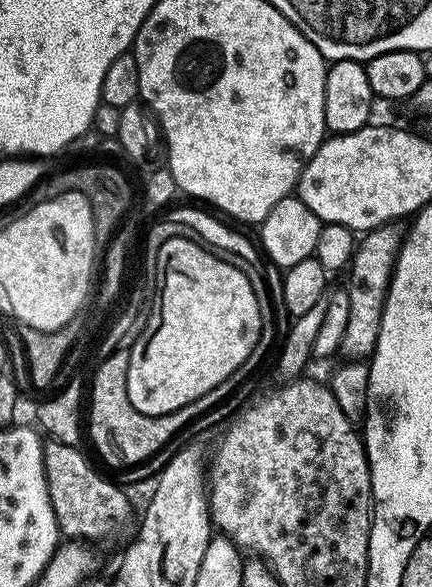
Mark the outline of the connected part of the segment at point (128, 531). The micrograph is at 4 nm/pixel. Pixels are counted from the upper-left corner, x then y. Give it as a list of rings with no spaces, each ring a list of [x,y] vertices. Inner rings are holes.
[[[47,441],[42,447],[44,470],[48,480],[48,496],[56,512],[56,524],[67,539],[94,542],[129,543],[136,533],[136,514],[130,511],[130,502],[117,481],[109,482],[100,471],[81,454],[78,446]]]

